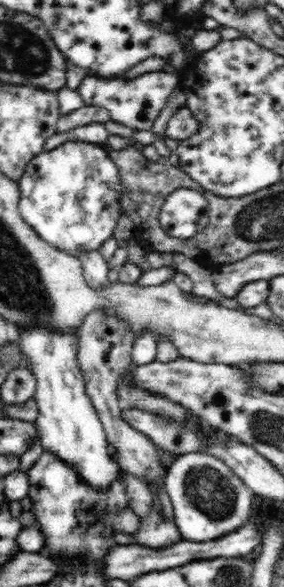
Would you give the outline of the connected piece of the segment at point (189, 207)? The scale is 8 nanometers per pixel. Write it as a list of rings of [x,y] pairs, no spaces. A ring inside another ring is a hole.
[[[178,188],[164,200],[159,223],[166,234],[186,240],[208,224],[208,214],[209,203],[200,192]]]

